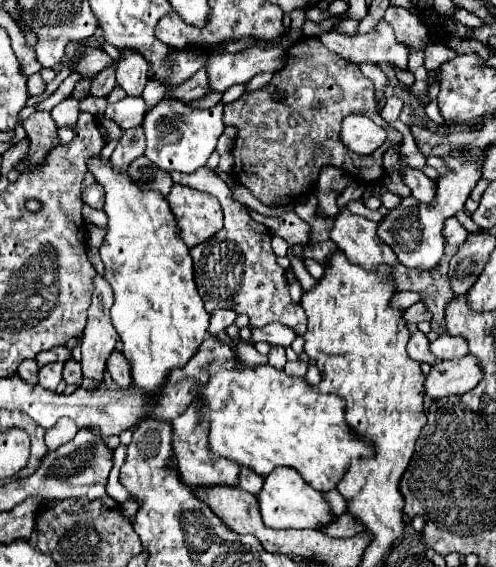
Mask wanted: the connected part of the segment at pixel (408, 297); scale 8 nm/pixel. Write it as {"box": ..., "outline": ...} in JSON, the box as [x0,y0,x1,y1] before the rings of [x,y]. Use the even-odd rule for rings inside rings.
{"box":[392,291,420,309],"outline":[[[400,291],[400,293],[396,293],[396,297],[394,297],[394,301],[392,301],[392,307],[408,309],[408,307],[412,307],[414,303],[419,302],[420,299],[420,294],[414,291]]]}

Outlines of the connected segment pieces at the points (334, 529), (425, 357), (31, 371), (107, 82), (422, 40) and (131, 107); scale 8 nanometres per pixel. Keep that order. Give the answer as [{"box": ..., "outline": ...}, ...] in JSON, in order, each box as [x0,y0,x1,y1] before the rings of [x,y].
[{"box":[319,513,364,537],"outline":[[[344,513],[340,517],[334,517],[330,525],[320,527],[319,531],[330,537],[354,537],[364,531],[364,525],[360,525],[360,521],[354,519],[350,513]]]},{"box":[408,331,438,365],"outline":[[[416,331],[410,341],[408,341],[408,355],[420,363],[430,363],[430,365],[436,365],[438,359],[432,355],[430,347],[428,347],[428,339],[424,333]]]},{"box":[18,359,38,383],"outline":[[[28,359],[28,361],[24,361],[20,367],[18,367],[18,377],[20,379],[24,379],[26,383],[38,383],[38,365],[36,365],[36,361],[32,359]]]},{"box":[90,67,116,97],"outline":[[[112,67],[112,69],[106,69],[104,73],[100,73],[98,77],[92,79],[90,95],[92,97],[108,97],[114,87],[116,87],[116,79],[114,79],[114,67]]]},{"box":[384,5,428,51],"outline":[[[390,5],[386,9],[384,19],[394,27],[396,39],[400,43],[404,43],[410,51],[420,51],[420,49],[426,47],[426,43],[428,43],[426,27],[422,25],[422,21],[416,15],[412,15],[404,7]]]},{"box":[104,97,148,129],"outline":[[[124,97],[118,103],[110,103],[104,111],[104,117],[116,121],[122,129],[132,129],[142,125],[146,109],[148,107],[144,105],[142,97]]]}]

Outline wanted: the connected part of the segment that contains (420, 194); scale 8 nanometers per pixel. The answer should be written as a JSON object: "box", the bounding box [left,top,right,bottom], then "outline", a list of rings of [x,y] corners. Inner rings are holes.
{"box":[402,169,436,203],"outline":[[[408,169],[402,175],[404,183],[410,187],[414,199],[418,203],[430,203],[434,199],[436,193],[436,183],[432,179],[428,179],[420,169]]]}

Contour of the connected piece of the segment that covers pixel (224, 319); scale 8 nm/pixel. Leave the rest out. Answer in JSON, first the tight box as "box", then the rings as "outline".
{"box":[208,309,236,335],"outline":[[[222,309],[222,311],[214,311],[210,315],[210,325],[208,325],[208,333],[210,335],[218,335],[222,333],[228,325],[232,325],[236,319],[236,313],[234,311],[228,311],[228,309]]]}

